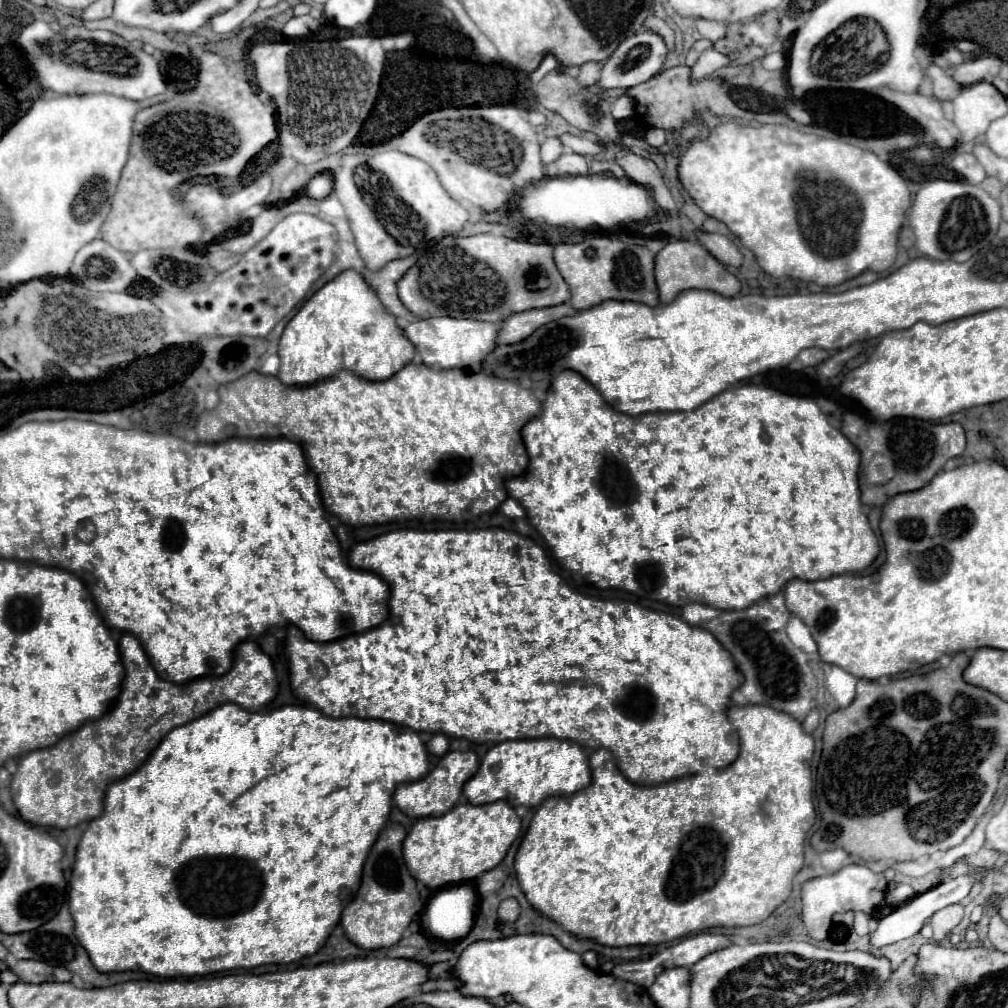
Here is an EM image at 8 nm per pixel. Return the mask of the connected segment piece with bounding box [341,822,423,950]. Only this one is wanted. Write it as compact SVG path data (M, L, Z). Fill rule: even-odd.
M387 824L379 834L379 840L371 848L365 868L363 868L363 882L357 896L345 906L341 916L341 926L345 928L347 938L357 944L359 948L377 950L393 946L401 940L405 928L411 924L413 916L423 908L419 900L417 882L409 874L405 860L403 860L403 840L407 832L401 824Z

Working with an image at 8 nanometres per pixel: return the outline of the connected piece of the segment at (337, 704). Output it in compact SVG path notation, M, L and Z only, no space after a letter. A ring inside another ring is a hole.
M489 528L477 532L465 530L437 530L437 532L423 532L423 530L395 530L373 538L369 542L361 542L351 550L349 558L353 568L369 570L381 576L391 588L391 602L389 602L389 620L371 628L363 634L347 636L335 642L311 642L303 636L303 632L295 626L287 630L287 654L291 660L291 690L295 696L309 706L321 710L325 716L331 718L377 718L387 722L403 724L415 732L431 732L431 734L445 734L453 738L467 738L469 742L487 744L487 742L503 742L503 740L521 740L521 738L559 738L577 742L583 748L599 750L607 748L617 758L619 770L623 776L641 786L661 786L675 778L685 778L701 772L703 768L727 768L737 760L739 754L739 736L735 736L735 728L727 720L727 710L731 704L731 694L743 684L743 674L739 672L733 656L715 640L715 636L701 628L691 626L685 620L655 612L631 602L619 600L597 600L589 596L581 596L571 590L565 580L547 568L543 548L539 548L531 538L525 538L511 530Z

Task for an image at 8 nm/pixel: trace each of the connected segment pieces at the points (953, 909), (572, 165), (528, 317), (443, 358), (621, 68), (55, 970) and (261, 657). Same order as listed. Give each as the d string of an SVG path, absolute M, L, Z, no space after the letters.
M953 904L947 906L931 916L931 926L933 926L933 940L941 942L943 938L949 936L949 932L963 920L963 906Z
M563 154L557 162L545 166L547 176L577 176L585 174L585 156L579 154Z
M569 304L511 314L507 320L503 320L503 324L497 332L497 344L515 344L519 340L525 340L531 332L535 332L535 328L539 328L551 320L571 316L571 314L575 314L575 310Z
M427 318L411 322L403 328L403 336L419 348L419 358L425 366L433 368L457 368L461 366L475 366L491 348L495 346L495 328L499 324L487 324L473 319L449 318Z
M643 30L619 44L619 48L613 52L613 56L603 64L601 76L597 80L597 86L601 90L627 90L631 86L637 86L641 82L647 82L653 78L665 64L667 58L667 44L661 34L653 30Z
M19 960L11 966L11 970L27 984L43 984L43 982L71 982L73 974L67 968L49 966L37 960Z
M125 634L121 638L119 652L121 652L121 660L125 666L125 680L123 680L121 694L119 694L115 706L103 718L99 718L95 722L87 722L73 734L65 736L59 744L55 744L51 748L29 752L27 756L23 756L19 760L17 772L13 774L13 780L11 780L11 794L13 794L15 808L19 810L19 814L25 822L35 824L35 826L67 830L67 828L79 826L83 822L91 822L93 818L99 818L103 814L103 800L105 800L107 788L113 782L121 780L123 776L131 774L139 764L143 764L149 758L153 746L161 740L161 736L165 732L169 732L175 726L189 724L189 722L205 716L213 708L229 704L229 702L241 706L243 710L259 712L275 698L275 692L277 692L273 664L269 660L269 656L255 642L239 644L239 648L235 650L235 664L227 674L217 676L217 678L191 680L187 684L179 684L179 688L157 676L157 672L149 664L149 658L143 652L143 646L131 634Z

